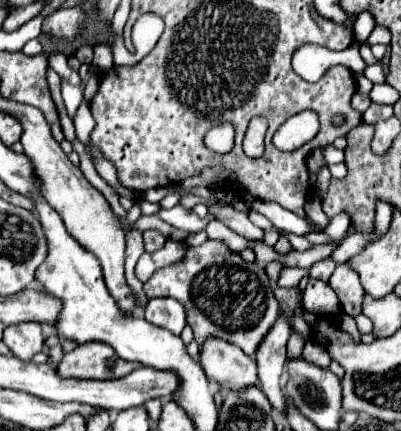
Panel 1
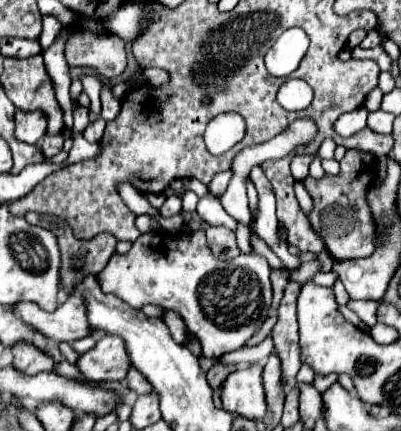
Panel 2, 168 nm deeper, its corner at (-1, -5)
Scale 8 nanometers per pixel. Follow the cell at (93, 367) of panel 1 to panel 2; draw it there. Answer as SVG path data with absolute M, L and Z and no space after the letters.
M103 336L95 348L81 354L77 360L81 374L87 380L125 380L129 370L129 356L125 350L125 342L117 336Z

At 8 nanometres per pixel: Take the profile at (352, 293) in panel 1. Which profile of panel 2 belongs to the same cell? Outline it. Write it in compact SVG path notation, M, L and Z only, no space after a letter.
M351 300L349 308L367 324L375 326L377 324L377 302L371 300Z

